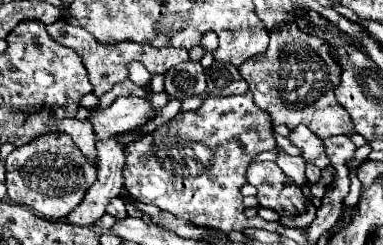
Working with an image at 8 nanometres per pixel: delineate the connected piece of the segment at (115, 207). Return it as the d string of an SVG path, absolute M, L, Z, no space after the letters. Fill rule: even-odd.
M119 197L111 199L111 201L107 203L107 213L115 215L115 219L123 219L123 217L127 217L127 209L125 209L125 203L123 203Z

